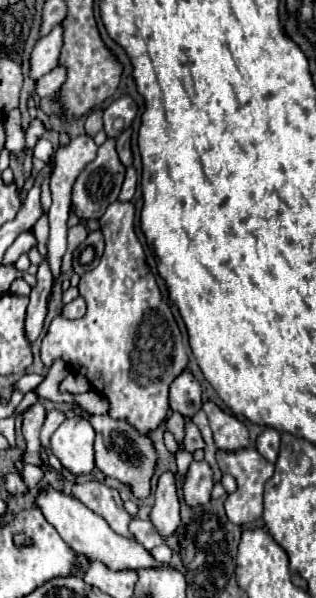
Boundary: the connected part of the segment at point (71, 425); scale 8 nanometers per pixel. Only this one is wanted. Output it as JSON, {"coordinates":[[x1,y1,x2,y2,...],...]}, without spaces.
{"coordinates":[[82,416,64,420,50,436,50,450,74,476,88,476,94,470,94,430]]}

